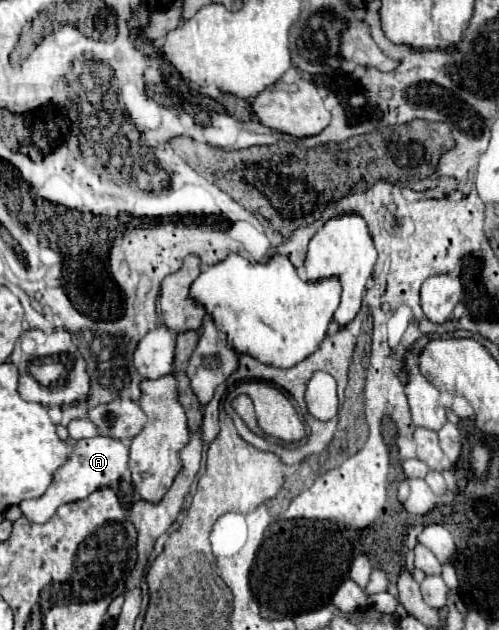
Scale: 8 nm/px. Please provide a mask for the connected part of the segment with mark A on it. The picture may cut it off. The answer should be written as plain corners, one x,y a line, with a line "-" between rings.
94,436
94,438
78,440
78,444
76,444
74,452
70,454
70,458
66,460
66,464
56,470
56,474
52,478
52,484
46,490
46,494
40,496
40,498
34,498
34,500
24,500
20,504
20,510
30,522
44,524
54,516
58,506
62,506
66,502
82,500
98,488
116,486
120,476
124,474
126,466
128,466
128,446
126,446
126,442
114,440
114,438
108,438
108,436

